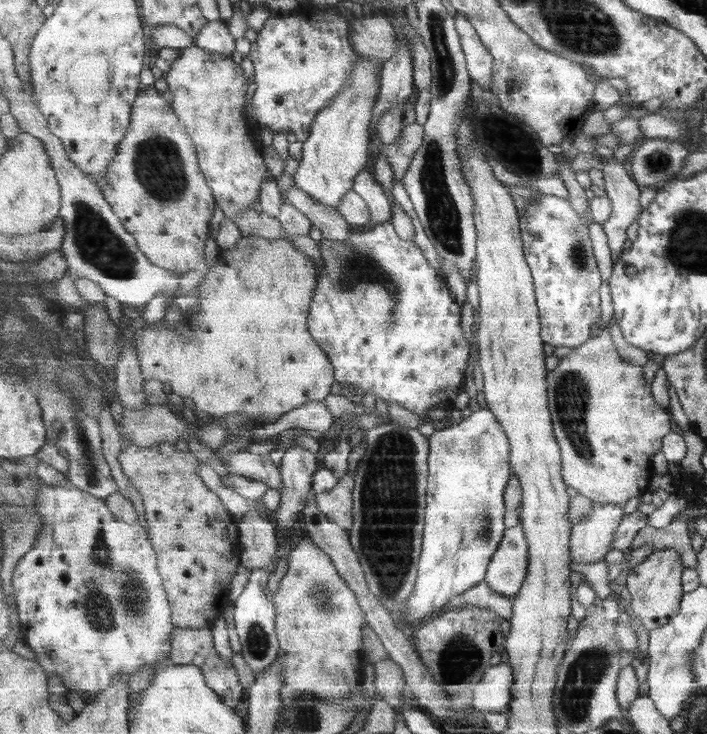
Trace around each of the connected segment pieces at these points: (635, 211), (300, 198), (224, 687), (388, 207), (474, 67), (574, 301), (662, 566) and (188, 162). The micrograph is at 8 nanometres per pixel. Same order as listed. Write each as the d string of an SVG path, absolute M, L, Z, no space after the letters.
M615 158L598 160L606 182L604 190L613 203L611 218L604 224L612 253L620 256L625 250L628 228L637 222L641 210L641 190L627 174L627 170Z
M293 185L284 196L287 202L296 206L303 214L306 214L313 225L329 240L347 240L350 235L351 226L339 208L321 204L316 198L309 196L304 190Z
M176 627L172 634L173 652L171 663L175 665L194 664L198 666L204 673L208 685L222 697L225 704L231 708L239 706L244 700L245 690L239 682L237 670L233 666L233 662L222 659L222 656L216 650L216 641L213 640L213 631L211 628L201 630L193 630L190 628Z
M363 170L356 176L354 187L369 205L372 222L371 226L377 223L387 223L393 214L393 203L383 185L377 180L374 172Z
M456 14L456 30L460 32L460 41L468 61L468 71L483 88L492 88L495 59L486 47L473 24L461 14Z
M541 193L535 206L529 207L527 214L520 217L520 227L524 239L524 251L532 268L536 299L540 308L542 337L547 344L570 348L585 344L593 336L593 326L604 328L607 324L601 320L601 272L597 268L597 258L593 252L589 226L580 212L569 199L552 194Z
M660 549L650 554L627 576L628 591L625 608L627 614L633 614L650 630L668 625L679 614L684 598L684 564L682 556L673 549Z
M153 86L142 91L132 106L131 124L125 138L120 142L113 165L105 175L89 174L89 178L99 185L115 214L135 236L139 248L153 264L175 274L203 267L205 244L211 236L209 222L215 212L216 197L201 170L196 144L188 135L184 121L174 111L167 94L162 94Z

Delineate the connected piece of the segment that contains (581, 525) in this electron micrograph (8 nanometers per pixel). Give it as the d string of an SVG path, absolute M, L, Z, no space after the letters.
M595 503L591 514L572 527L570 547L573 562L593 564L604 561L614 548L616 528L625 515L619 506Z

